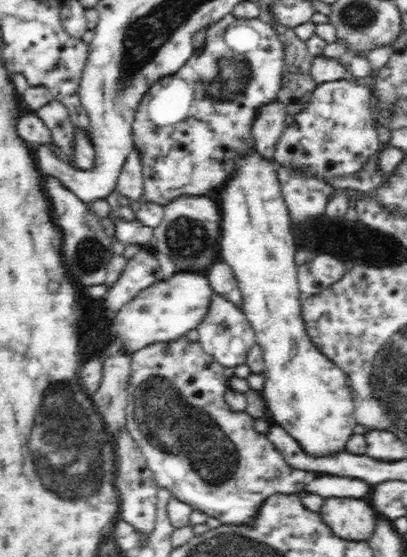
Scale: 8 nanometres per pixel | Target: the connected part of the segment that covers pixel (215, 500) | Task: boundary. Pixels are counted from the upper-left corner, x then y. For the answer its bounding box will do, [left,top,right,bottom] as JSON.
[126,337,316,524]

